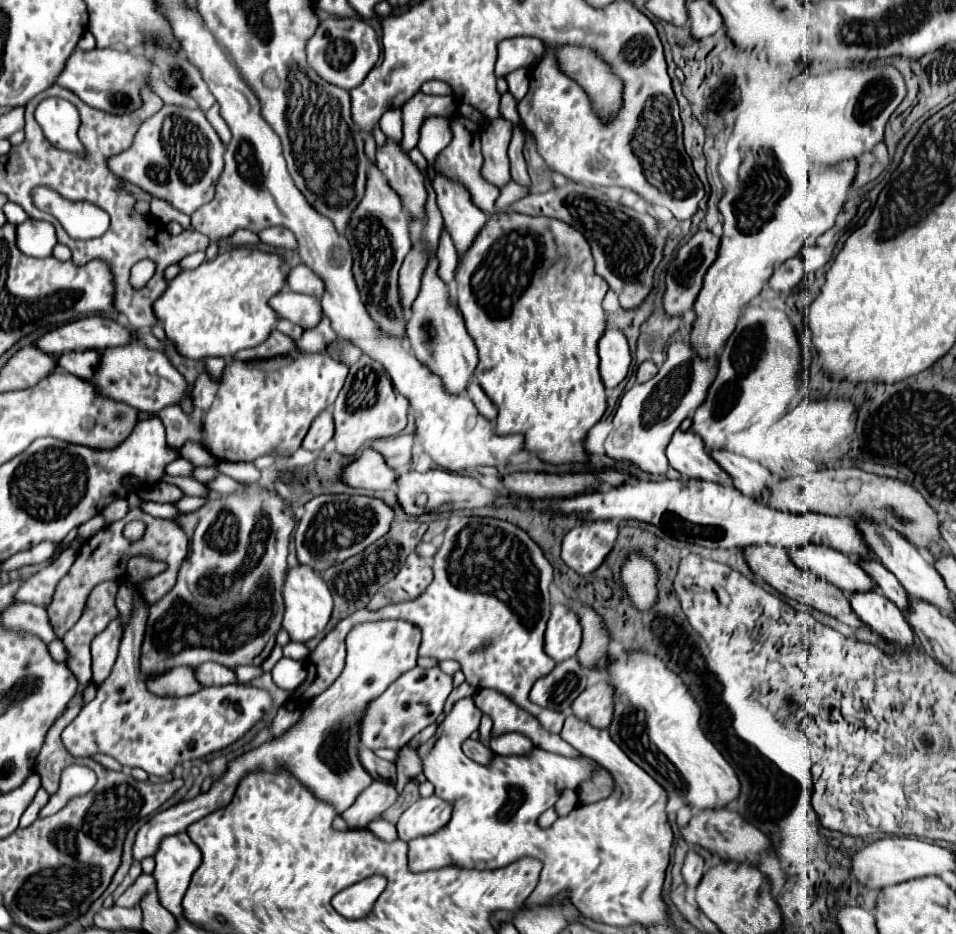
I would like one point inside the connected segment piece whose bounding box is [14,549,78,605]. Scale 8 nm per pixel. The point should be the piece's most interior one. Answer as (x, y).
(37, 589)

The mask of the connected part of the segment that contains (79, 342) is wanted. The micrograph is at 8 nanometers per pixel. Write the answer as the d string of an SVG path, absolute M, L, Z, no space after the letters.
M94 315L46 331L34 343L34 347L54 357L66 351L86 351L86 349L102 351L106 347L114 347L118 343L130 343L130 341L134 341L130 329L118 325L112 319Z

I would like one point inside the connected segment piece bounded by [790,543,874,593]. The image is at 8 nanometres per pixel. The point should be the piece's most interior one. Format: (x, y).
(830, 565)

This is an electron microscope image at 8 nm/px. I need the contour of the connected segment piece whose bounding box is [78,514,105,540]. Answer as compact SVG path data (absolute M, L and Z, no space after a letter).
M98 514L78 529L78 536L88 540L93 534L96 534L98 531L105 527L105 519L102 514Z

